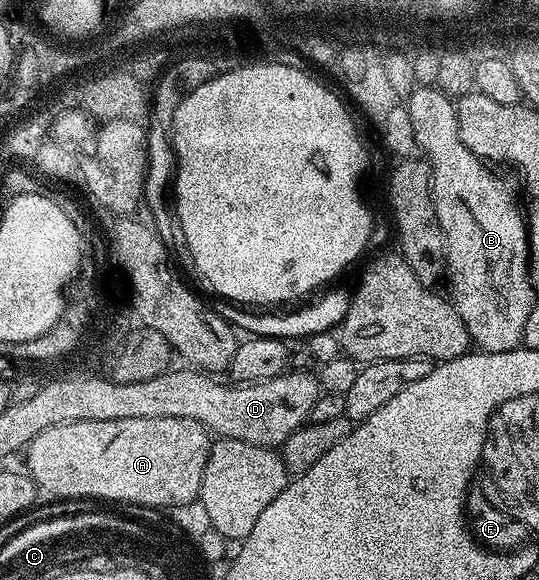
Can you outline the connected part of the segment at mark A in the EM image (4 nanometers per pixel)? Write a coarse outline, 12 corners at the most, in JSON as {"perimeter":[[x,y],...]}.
{"perimeter":[[193,419],[50,425],[26,472],[55,497],[198,502]]}

